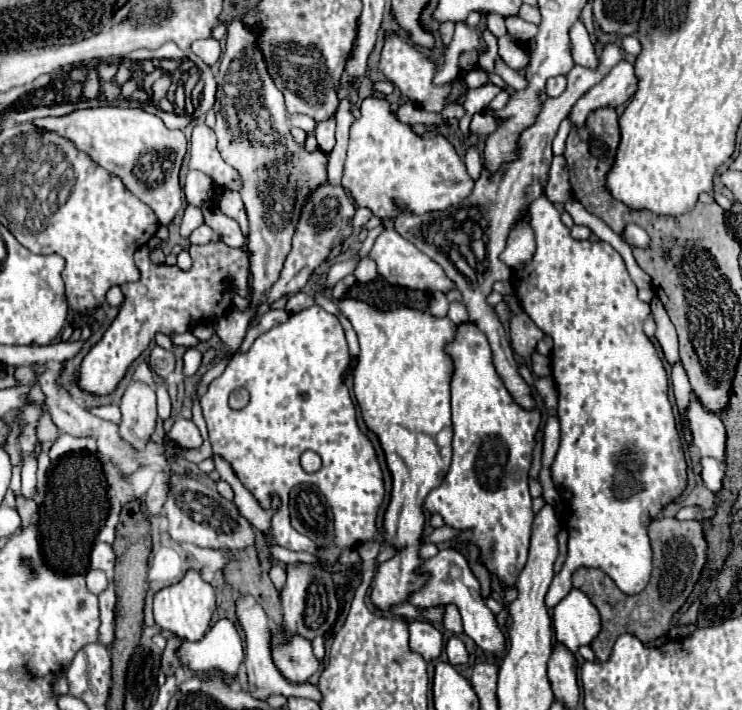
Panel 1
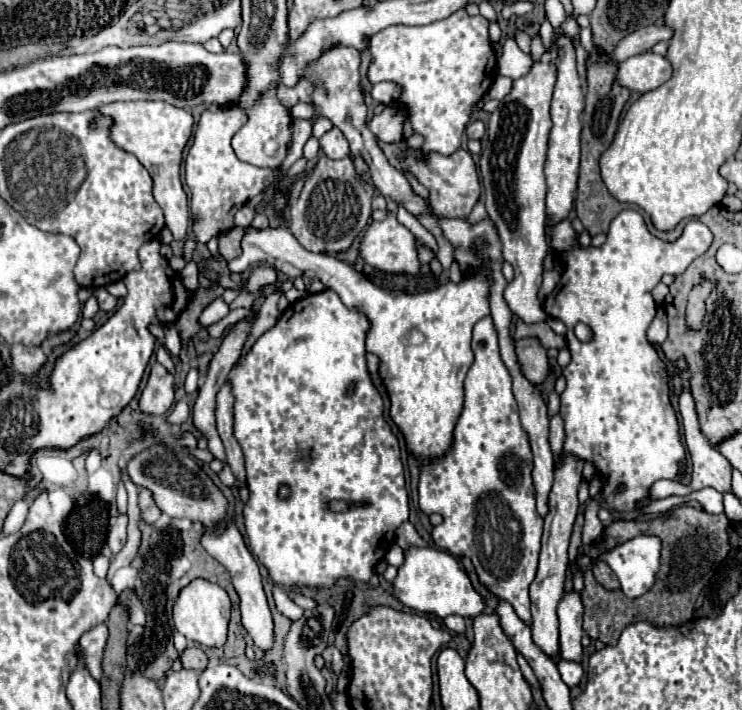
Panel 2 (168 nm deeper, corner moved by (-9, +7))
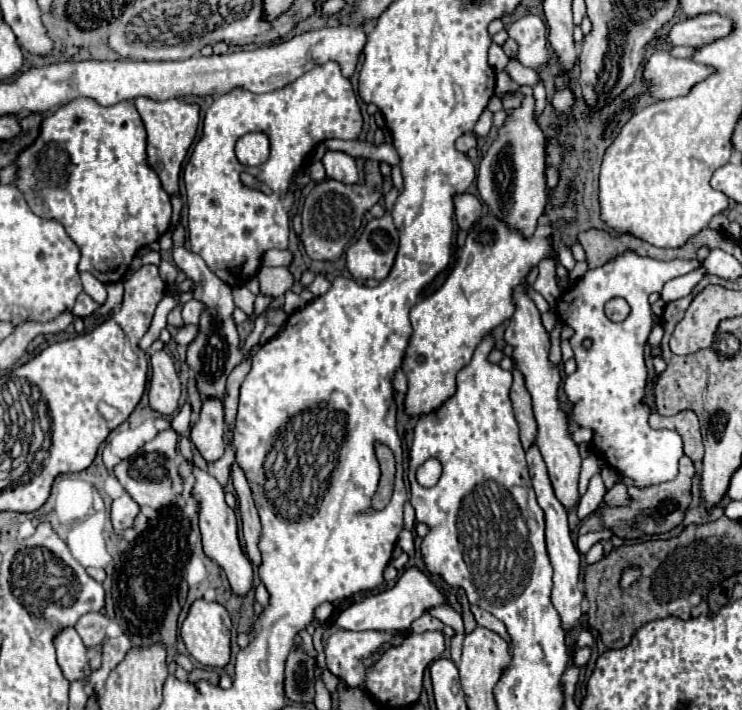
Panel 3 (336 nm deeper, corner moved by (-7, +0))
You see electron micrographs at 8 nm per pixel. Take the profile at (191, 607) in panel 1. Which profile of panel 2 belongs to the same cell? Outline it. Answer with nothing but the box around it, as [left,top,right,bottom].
[173,578,231,646]

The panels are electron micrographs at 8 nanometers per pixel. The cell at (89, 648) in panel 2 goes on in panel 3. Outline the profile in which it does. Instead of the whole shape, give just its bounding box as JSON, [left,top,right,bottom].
[75,613,109,647]

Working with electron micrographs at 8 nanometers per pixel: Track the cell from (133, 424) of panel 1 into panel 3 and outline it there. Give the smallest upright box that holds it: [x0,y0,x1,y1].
[149,351,181,415]

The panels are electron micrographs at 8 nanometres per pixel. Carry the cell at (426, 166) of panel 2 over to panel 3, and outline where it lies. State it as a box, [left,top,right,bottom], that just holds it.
[455,193,483,231]

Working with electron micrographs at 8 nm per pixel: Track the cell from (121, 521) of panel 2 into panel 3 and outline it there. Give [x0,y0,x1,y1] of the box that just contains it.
[111,493,141,533]

